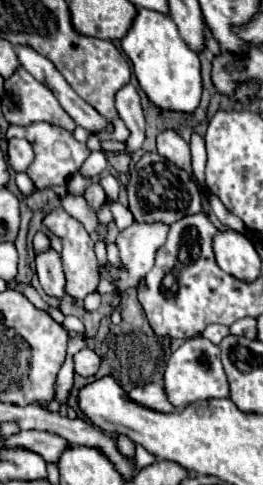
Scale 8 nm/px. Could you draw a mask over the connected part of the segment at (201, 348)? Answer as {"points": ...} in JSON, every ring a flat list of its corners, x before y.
{"points":[[196,336,186,340,168,360,164,372,164,392,172,406,184,408,198,400,208,398,226,398,228,396,228,380,220,362,220,348,210,344,204,336]]}

